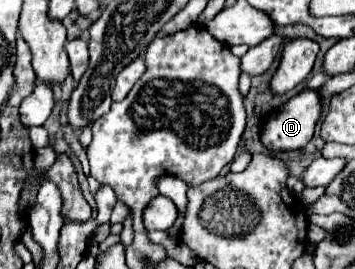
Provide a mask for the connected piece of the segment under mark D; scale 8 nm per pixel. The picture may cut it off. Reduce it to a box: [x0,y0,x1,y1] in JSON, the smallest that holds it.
[261,90,321,150]

